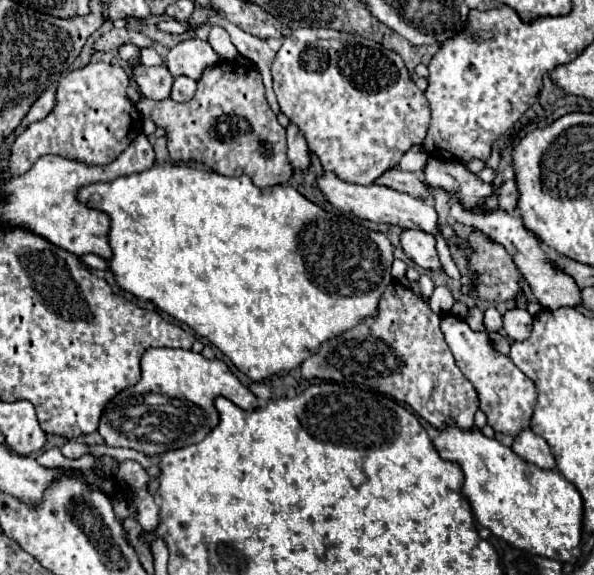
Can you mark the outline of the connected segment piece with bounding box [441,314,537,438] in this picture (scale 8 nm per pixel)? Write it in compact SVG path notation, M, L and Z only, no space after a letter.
M453 314L441 316L441 330L459 370L477 390L479 408L485 412L487 424L495 432L509 434L511 438L521 434L523 428L529 428L533 406L537 402L535 382L527 374L523 374L505 354L497 352L485 332L471 330L463 318Z

